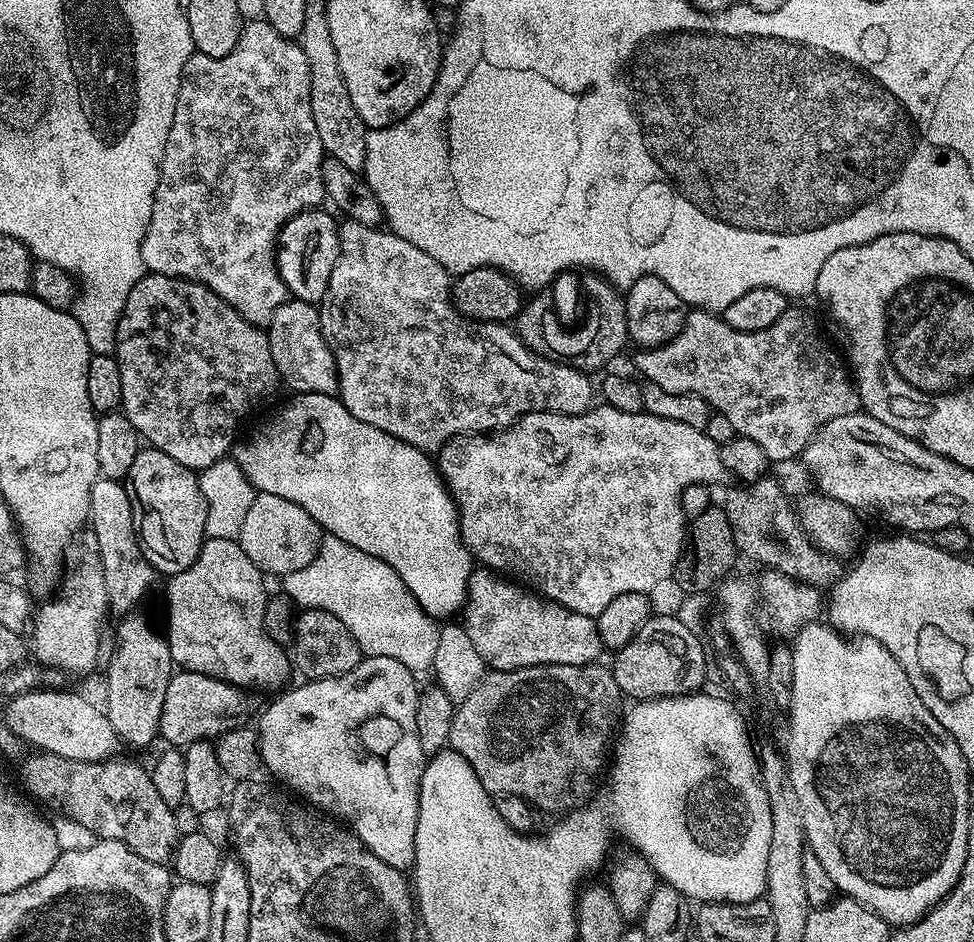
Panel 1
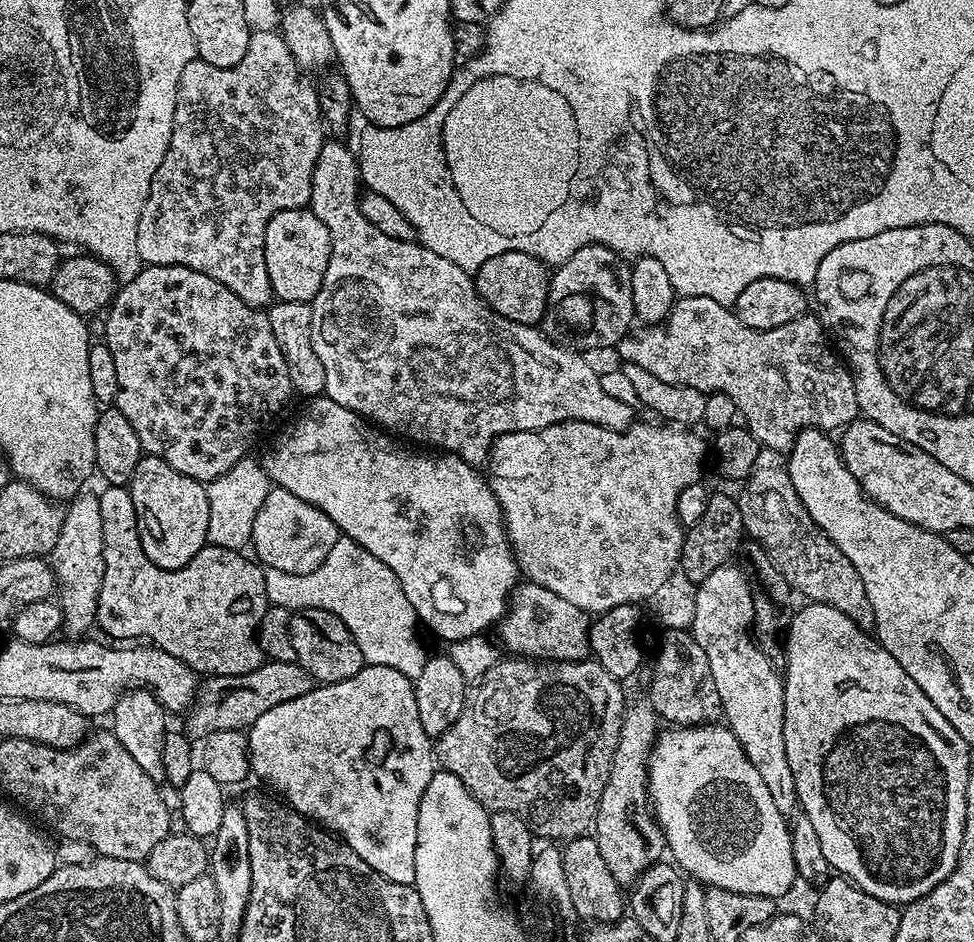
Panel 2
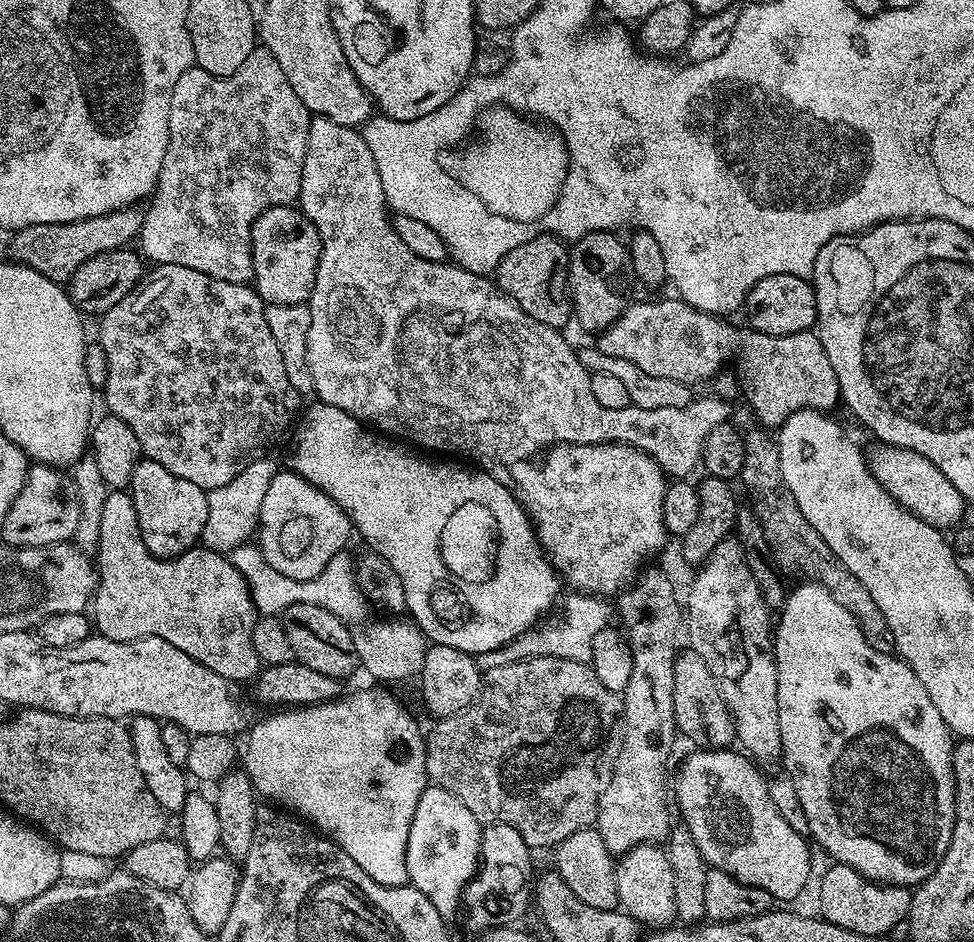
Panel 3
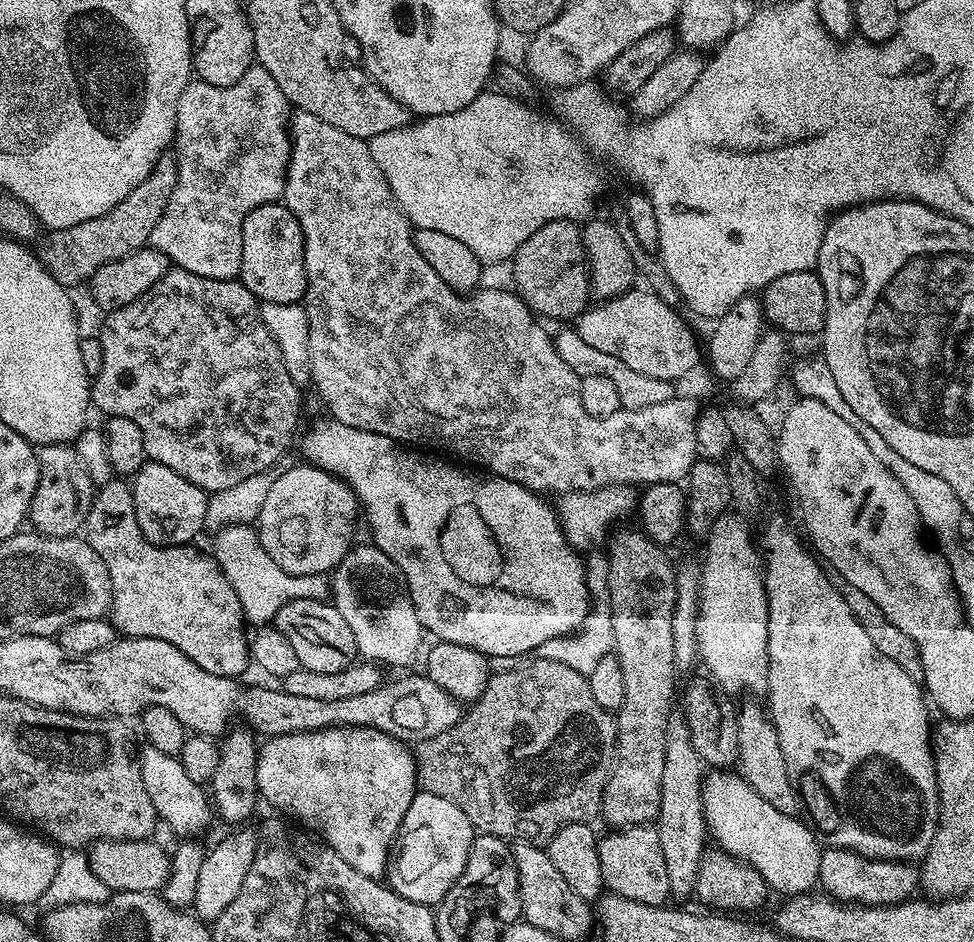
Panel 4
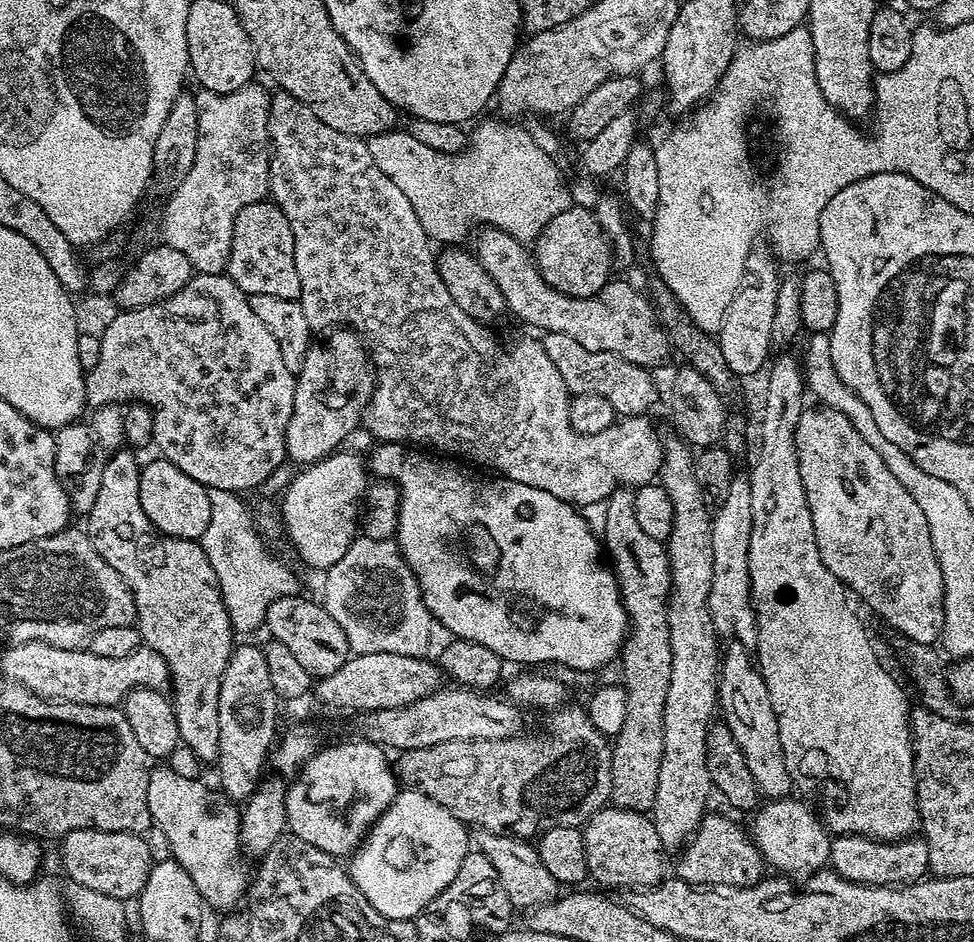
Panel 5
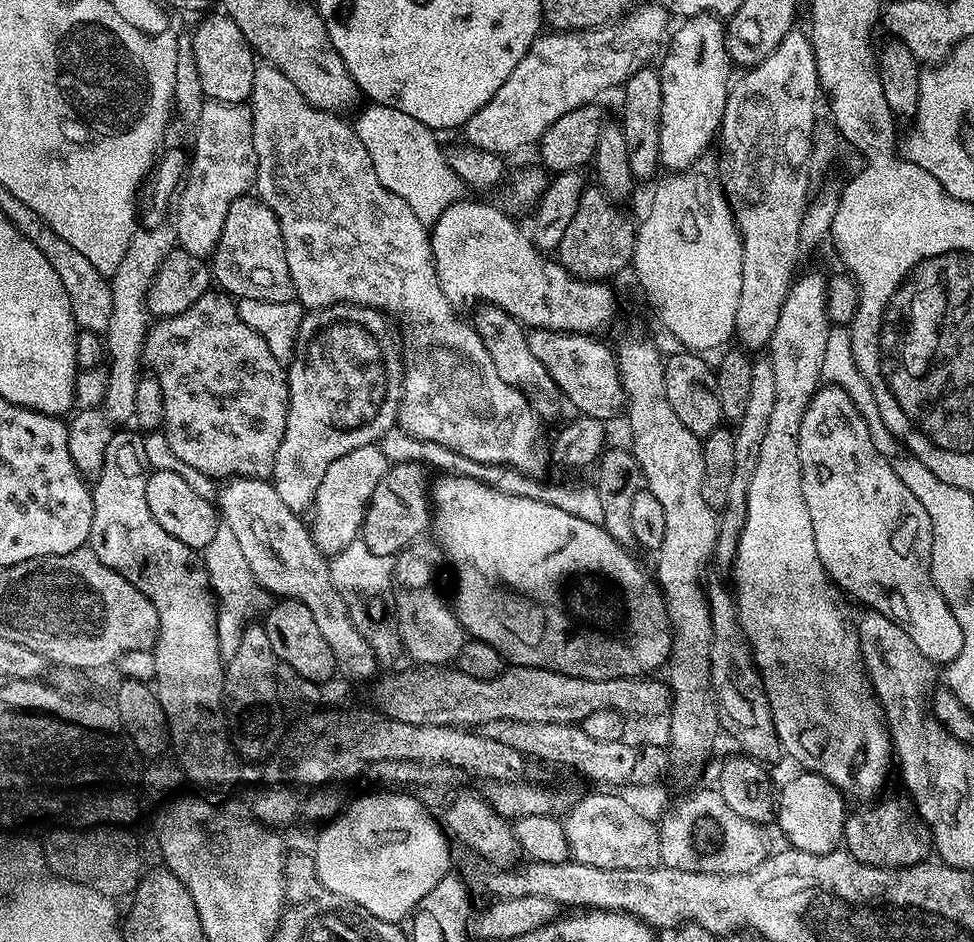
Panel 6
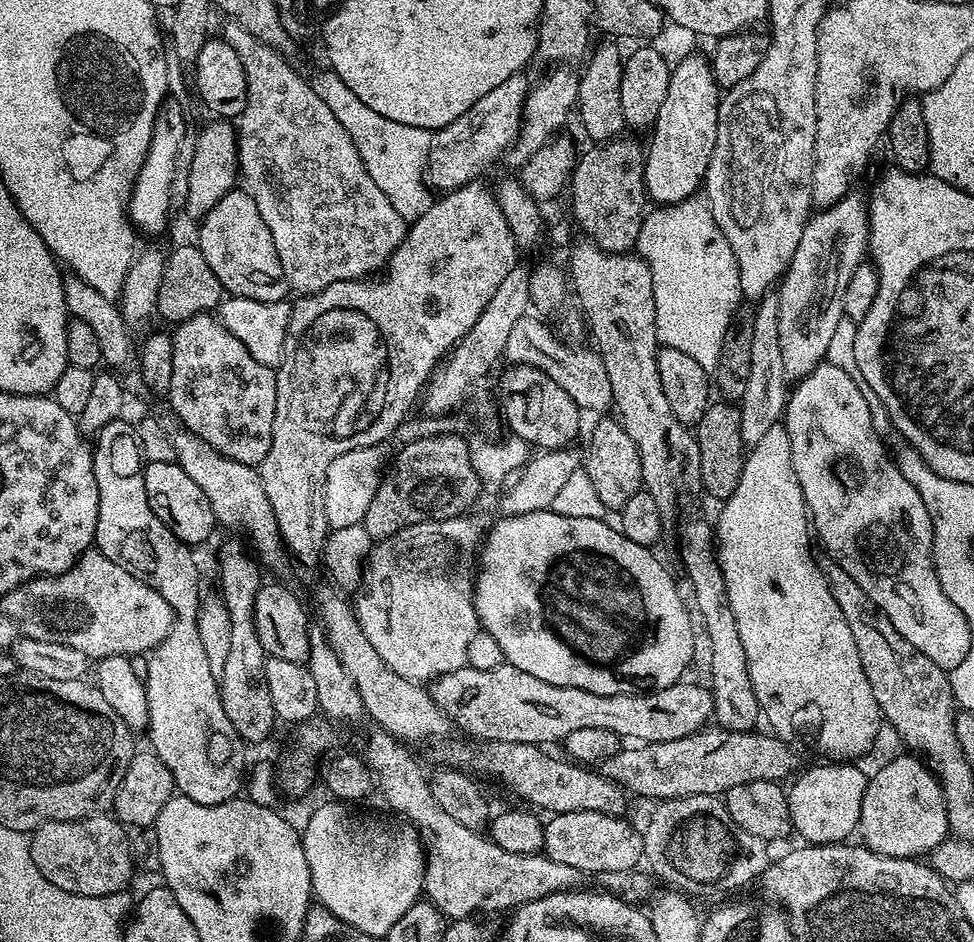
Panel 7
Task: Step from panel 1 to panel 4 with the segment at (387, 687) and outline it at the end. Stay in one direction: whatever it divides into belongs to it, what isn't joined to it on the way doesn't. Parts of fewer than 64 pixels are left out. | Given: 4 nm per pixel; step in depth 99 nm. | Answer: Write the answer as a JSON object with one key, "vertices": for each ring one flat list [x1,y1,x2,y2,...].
{"vertices":[[324,728,321,732,295,732,294,734,269,736,259,745,256,753,256,791,263,803,265,800,266,803,273,804,278,811,285,812,285,814,280,813,285,817,293,816,293,818,288,818,295,821,297,825,303,826,309,833,319,837,323,843,334,850,334,854,338,854,338,858,342,858,342,862,350,862,350,866,354,866,354,870,358,870,358,874,380,878,385,875,390,863,390,853,397,843,400,827,406,818,406,810,410,810,410,802,415,798,418,791,416,757,413,749,405,741,373,728]]}

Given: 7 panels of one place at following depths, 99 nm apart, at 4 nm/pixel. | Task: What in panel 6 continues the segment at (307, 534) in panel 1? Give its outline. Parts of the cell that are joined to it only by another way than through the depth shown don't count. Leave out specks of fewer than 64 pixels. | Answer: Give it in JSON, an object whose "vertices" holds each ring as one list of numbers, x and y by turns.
{"vertices":[[379,443,358,446,348,454,342,454,334,462,330,462,326,472,322,474,316,491,316,502,310,509,310,517,312,516,310,531,321,552,325,554,340,552,361,535,364,527,364,511,370,502,370,494,374,494,374,486,378,486,382,474,386,474,386,470,390,467,390,459,388,460,387,454,380,447]]}

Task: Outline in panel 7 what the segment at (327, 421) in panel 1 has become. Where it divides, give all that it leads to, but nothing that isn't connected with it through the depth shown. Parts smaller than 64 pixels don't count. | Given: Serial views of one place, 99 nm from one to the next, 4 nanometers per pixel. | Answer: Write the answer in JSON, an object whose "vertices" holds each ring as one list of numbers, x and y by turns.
{"vertices":[[551,510,543,512,527,512,521,516,504,516,493,528,487,531,478,557,478,571,474,577,474,595,476,613,480,618,481,629,502,646,505,661,513,664,518,670,526,670,526,674,534,674,534,678,542,678,542,682,550,682,550,686,566,686,574,690,590,690,590,694,630,694,641,692,657,692,681,683,685,679,684,671,692,664,692,655,696,652,696,632,692,629,692,616,680,597,680,588,676,580,664,569,664,564,655,556,655,551,646,546,638,546,638,542,630,542,620,532,619,527,607,524,607,519,563,517]]}

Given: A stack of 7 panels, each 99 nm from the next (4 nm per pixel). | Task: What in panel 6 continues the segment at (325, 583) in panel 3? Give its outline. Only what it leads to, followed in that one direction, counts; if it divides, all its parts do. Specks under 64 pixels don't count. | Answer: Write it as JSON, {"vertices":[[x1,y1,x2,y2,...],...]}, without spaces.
{"vertices":[[217,527,214,538,210,538,210,542,202,550,202,559,204,568,208,571,208,580,212,583,212,595,216,597,218,650,221,656,227,658,234,654,234,650,238,650,238,642,246,623,244,611,247,610,252,595,258,591,258,583,242,554,242,542,234,538,234,530,228,527]]}

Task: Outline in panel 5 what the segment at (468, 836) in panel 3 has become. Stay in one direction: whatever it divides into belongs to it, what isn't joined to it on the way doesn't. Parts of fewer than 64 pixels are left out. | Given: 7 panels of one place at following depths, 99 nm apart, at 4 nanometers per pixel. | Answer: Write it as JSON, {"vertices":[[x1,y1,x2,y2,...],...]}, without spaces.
{"vertices":[[414,788,397,791,392,805,376,819,372,829,364,838,364,843,352,853,346,867,352,881,362,890,362,894,387,920,401,919,400,904,416,904,423,906,434,902,450,882,454,882,454,874,458,874,458,866,470,851,469,829,446,806,438,806,434,798,426,798,426,794]]}

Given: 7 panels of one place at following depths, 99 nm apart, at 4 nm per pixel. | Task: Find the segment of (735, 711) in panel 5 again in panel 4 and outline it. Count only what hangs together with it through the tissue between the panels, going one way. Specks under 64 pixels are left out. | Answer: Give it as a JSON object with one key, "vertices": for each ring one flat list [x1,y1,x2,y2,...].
{"vertices":[[754,700,746,702,748,703,744,706,742,704,737,711,740,752,738,764,739,767,742,766,741,773,751,788,756,790,766,802,769,802,774,810,797,817,801,813,802,805,799,792,796,791,796,785,792,781,786,760,782,755,782,746,778,740,777,730,761,703]]}

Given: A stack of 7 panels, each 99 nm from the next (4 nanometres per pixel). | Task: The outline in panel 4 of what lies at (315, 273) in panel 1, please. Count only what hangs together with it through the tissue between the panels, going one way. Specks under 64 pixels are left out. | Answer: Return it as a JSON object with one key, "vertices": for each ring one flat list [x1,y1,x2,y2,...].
{"vertices":[[283,202,258,206,242,222,242,266,238,277,260,302,299,304,306,294,304,235,298,218]]}

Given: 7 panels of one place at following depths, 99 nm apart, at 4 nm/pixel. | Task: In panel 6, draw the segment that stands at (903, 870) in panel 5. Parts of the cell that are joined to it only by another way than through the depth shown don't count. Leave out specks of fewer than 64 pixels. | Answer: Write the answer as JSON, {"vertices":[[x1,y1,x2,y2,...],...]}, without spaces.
{"vertices":[[892,796,889,800,881,799,872,805,869,805,868,809,858,812,854,815,852,813,845,819,844,822,844,839,842,841,843,847,846,851,849,852,858,862,862,862,863,864,869,864,870,866,874,866,875,868,909,868,912,864,919,864,921,862,927,861,929,859,930,853,933,851,934,845,932,843,932,833,928,827,928,823,926,823,922,817,920,817,920,813,917,811,915,804,912,803,911,799,903,798,904,800,899,800,898,797]]}

